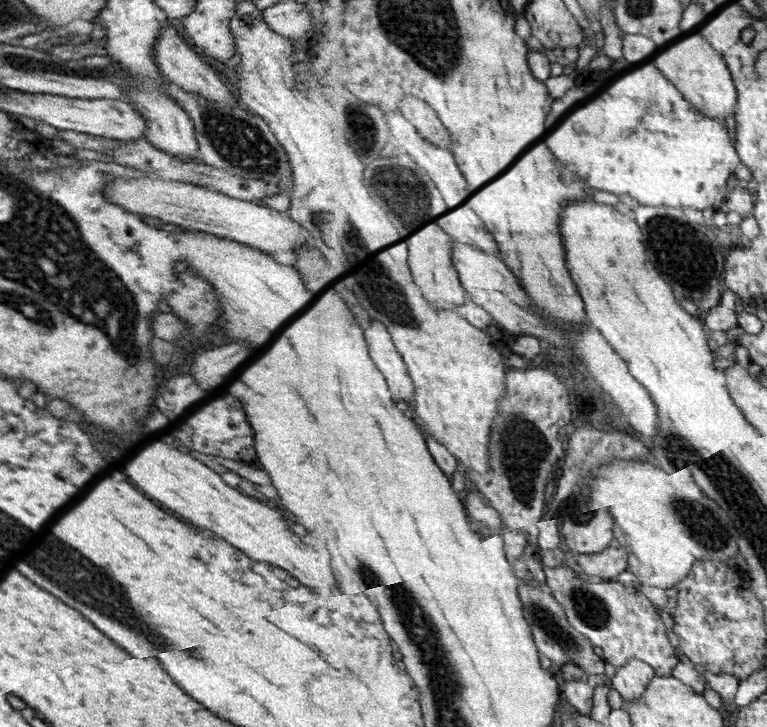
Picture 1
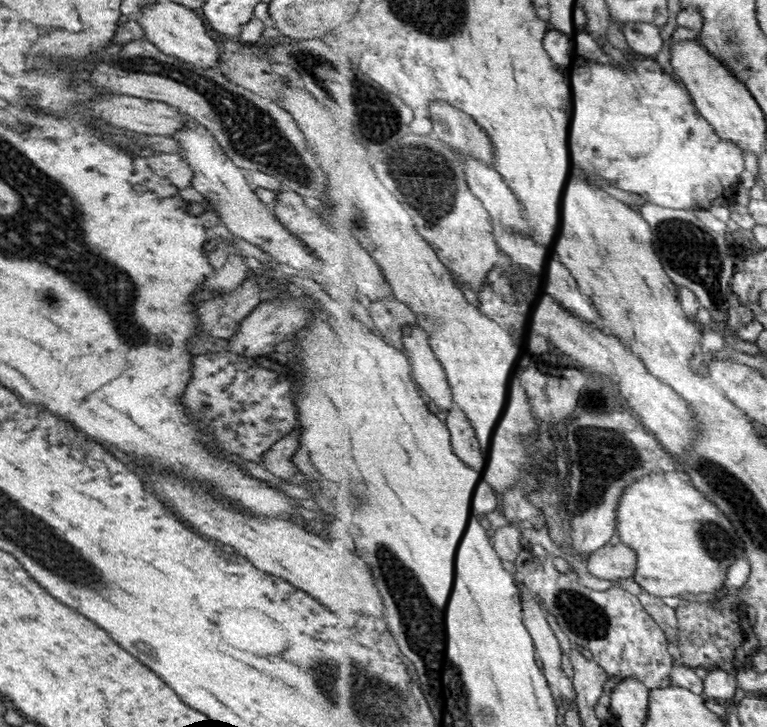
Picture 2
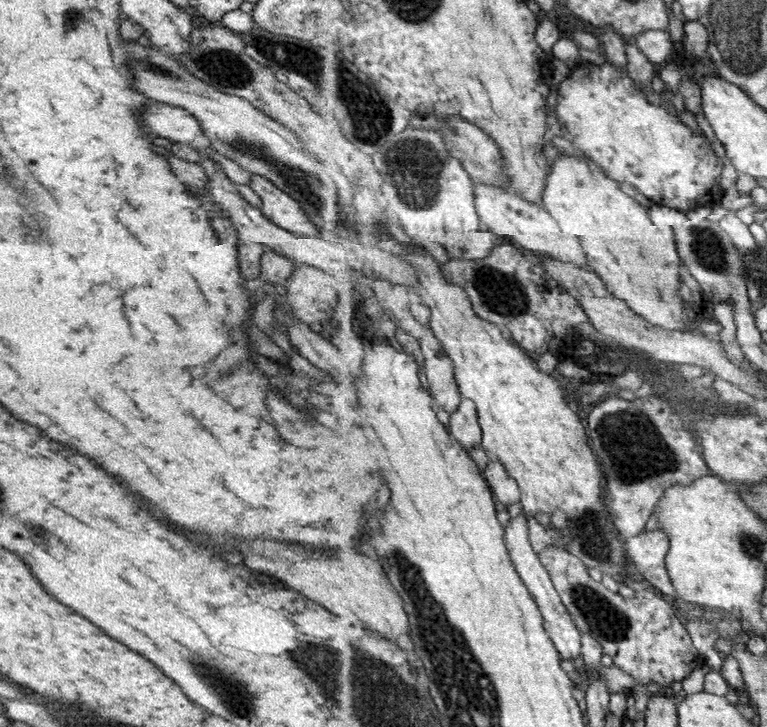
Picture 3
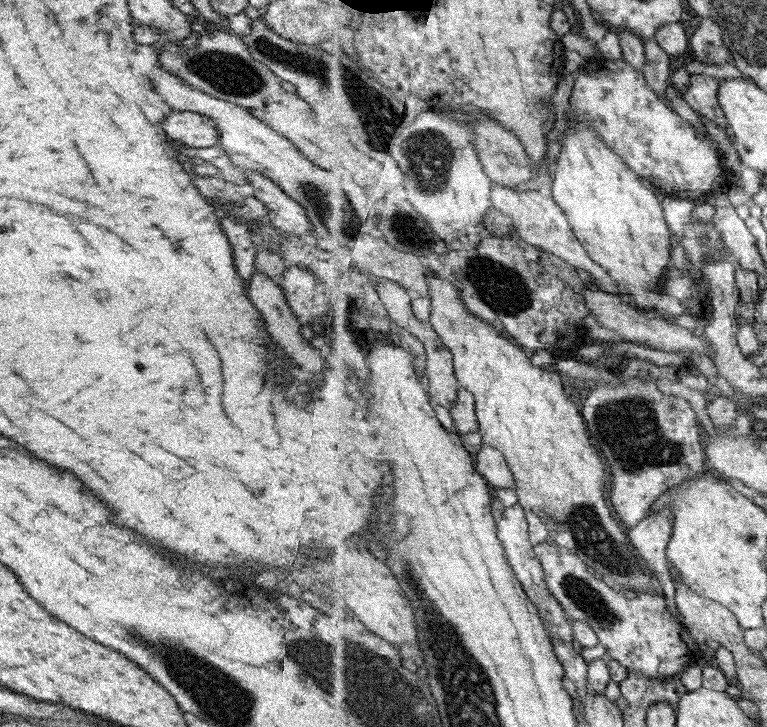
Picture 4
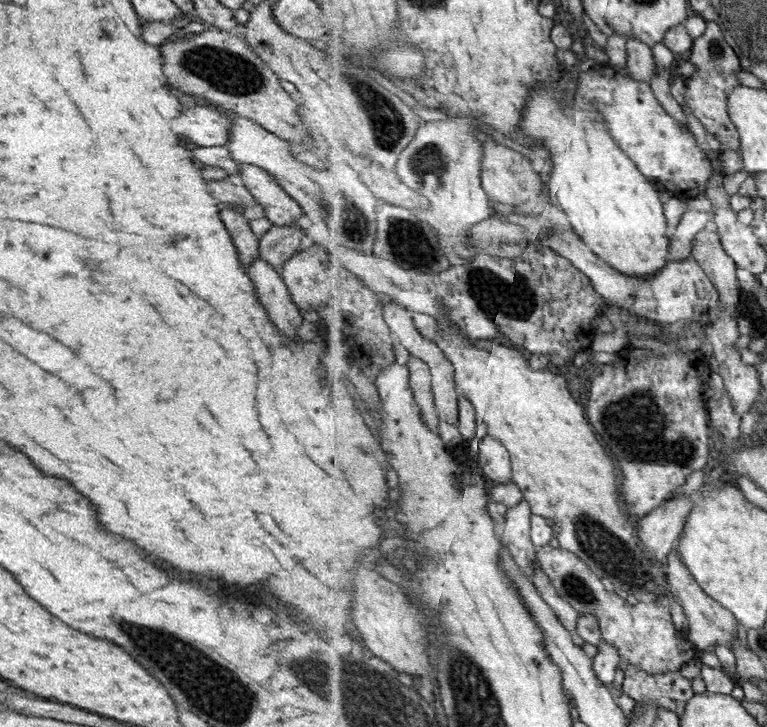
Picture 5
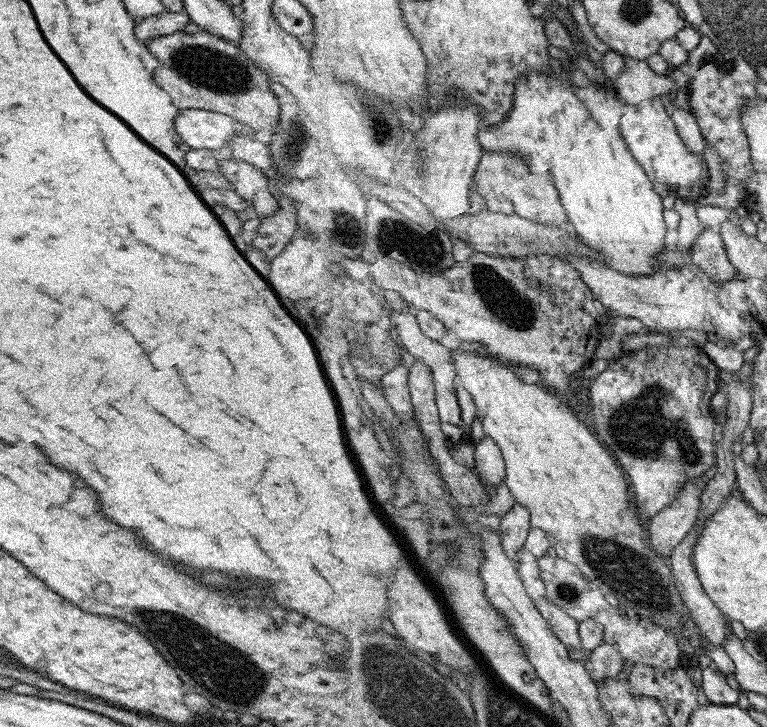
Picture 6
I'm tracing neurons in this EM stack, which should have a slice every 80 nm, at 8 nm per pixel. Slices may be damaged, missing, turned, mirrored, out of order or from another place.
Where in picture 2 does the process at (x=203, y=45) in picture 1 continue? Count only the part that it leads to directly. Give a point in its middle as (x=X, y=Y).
(x=229, y=6)

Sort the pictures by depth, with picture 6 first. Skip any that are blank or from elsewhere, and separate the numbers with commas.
6, 5, 4, 3, 2, 1

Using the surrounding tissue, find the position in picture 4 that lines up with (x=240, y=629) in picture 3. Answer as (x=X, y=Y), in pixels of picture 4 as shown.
(x=230, y=638)

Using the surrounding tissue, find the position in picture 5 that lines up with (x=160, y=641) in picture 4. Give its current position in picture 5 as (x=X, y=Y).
(x=160, y=640)

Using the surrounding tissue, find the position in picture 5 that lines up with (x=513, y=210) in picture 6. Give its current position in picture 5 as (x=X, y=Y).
(x=512, y=216)

